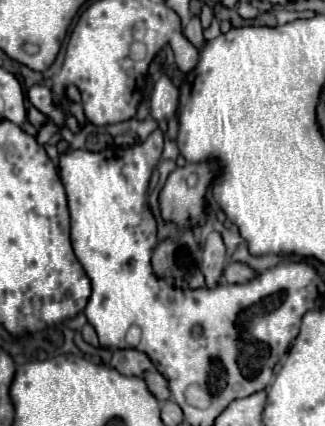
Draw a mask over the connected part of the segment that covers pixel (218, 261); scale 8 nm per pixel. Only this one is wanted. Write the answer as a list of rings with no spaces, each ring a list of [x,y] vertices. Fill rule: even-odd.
[[[210,232],[204,242],[204,254],[200,262],[200,270],[206,276],[206,286],[216,286],[226,264],[226,248],[222,236],[218,232]]]

